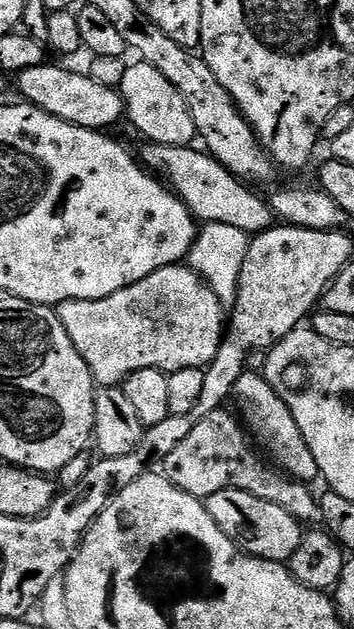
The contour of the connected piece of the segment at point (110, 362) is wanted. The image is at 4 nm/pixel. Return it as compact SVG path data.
M185 264L159 268L159 272L151 272L151 276L103 300L64 302L56 307L56 311L98 387L121 386L135 372L143 372L143 368L156 368L168 375L183 368L204 368L219 352L221 339L227 330L226 307L221 305L219 296L215 296L208 282Z

